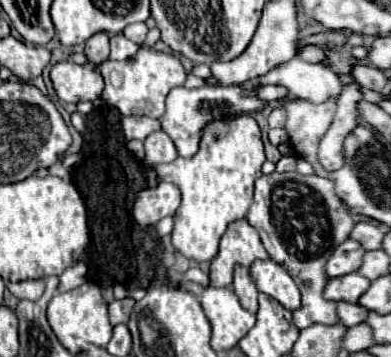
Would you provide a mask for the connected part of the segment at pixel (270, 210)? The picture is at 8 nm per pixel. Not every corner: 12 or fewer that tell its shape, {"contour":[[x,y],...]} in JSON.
{"contour":[[272,172],[248,222],[302,292],[294,326],[338,324],[324,264],[354,220],[334,182]]}

